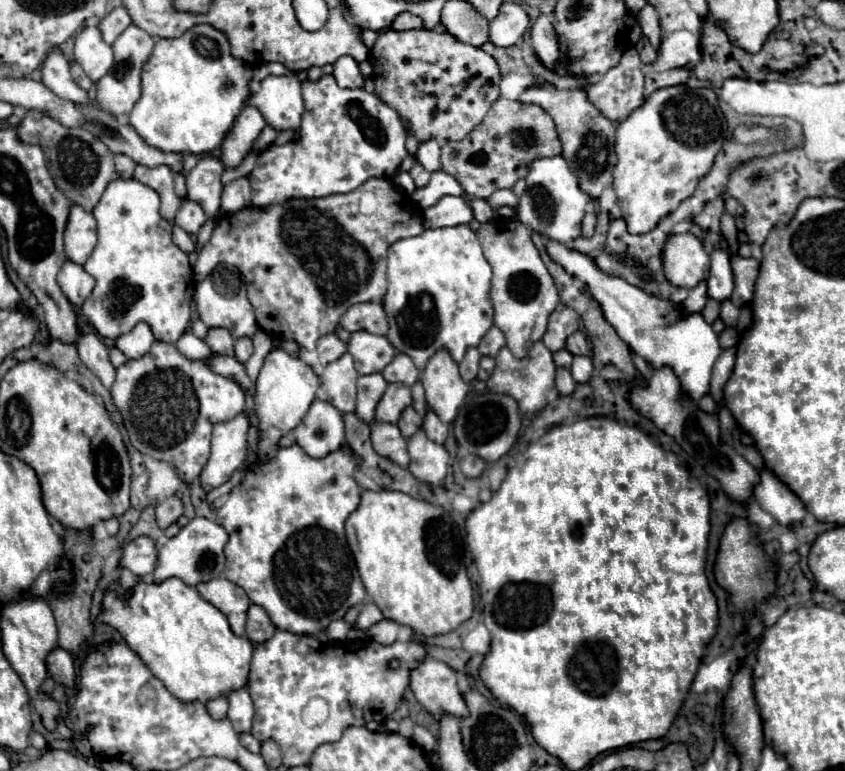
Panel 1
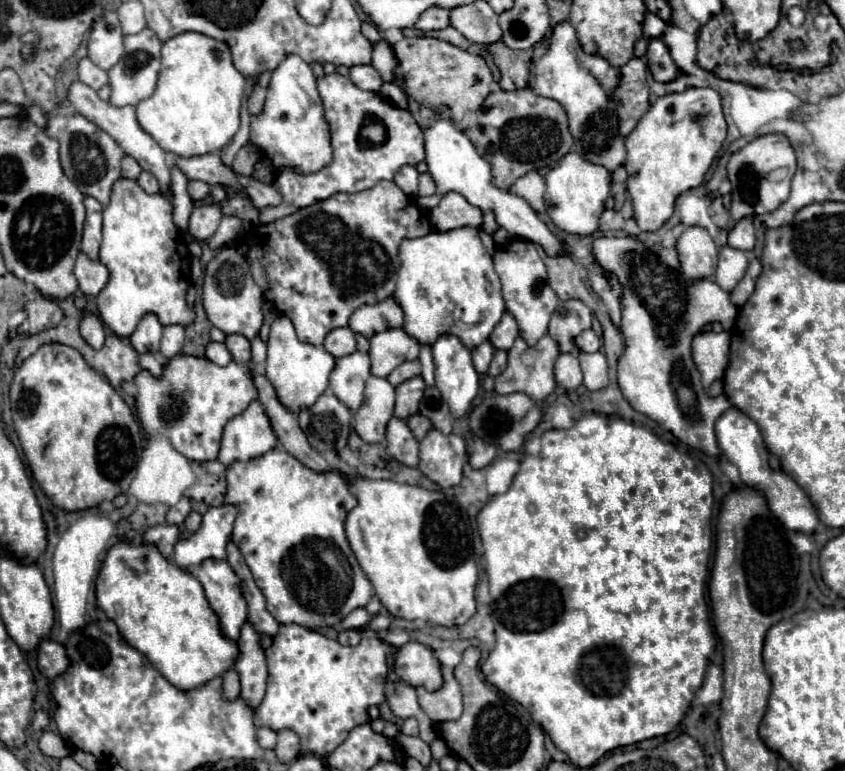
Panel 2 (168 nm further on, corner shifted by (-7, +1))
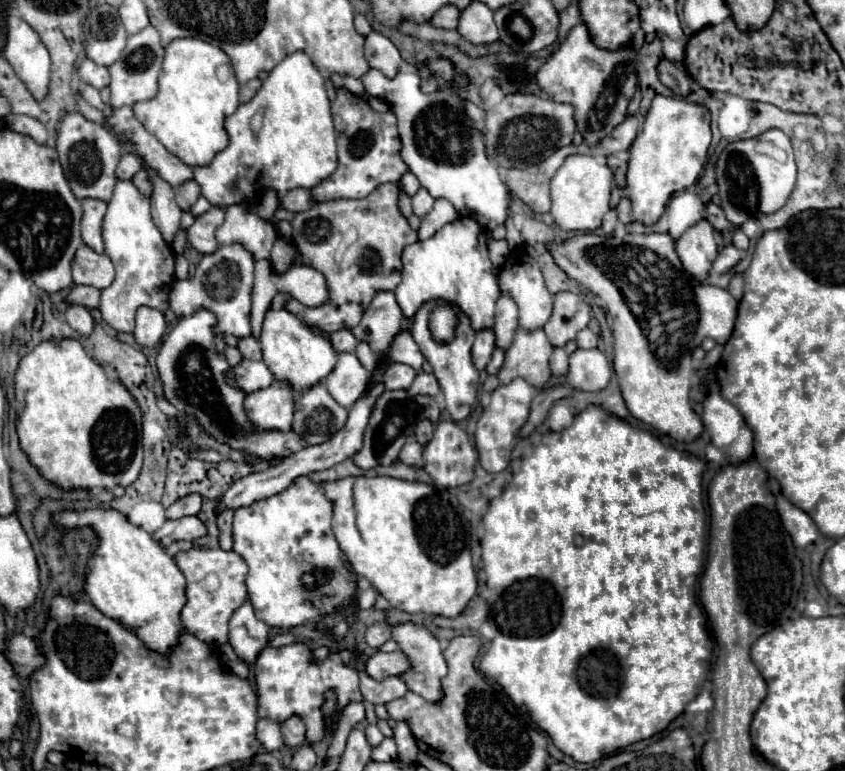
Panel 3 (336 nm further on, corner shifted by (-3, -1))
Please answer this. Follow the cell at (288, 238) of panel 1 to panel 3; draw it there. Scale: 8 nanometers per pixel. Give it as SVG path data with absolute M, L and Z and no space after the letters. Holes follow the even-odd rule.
M385 183L367 199L321 201L319 207L295 215L291 221L293 243L301 253L301 261L327 277L331 303L327 303L327 307L311 309L291 299L285 307L299 311L307 323L319 323L323 333L333 333L339 329L353 329L361 321L375 293L393 291L399 285L401 251L417 241L417 233L409 227L397 207L399 191L397 183Z

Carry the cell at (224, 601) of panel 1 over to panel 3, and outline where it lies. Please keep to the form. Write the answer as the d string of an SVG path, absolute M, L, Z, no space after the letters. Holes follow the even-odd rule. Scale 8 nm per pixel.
M193 547L175 555L181 573L187 579L187 603L181 609L181 623L193 635L199 635L205 643L223 645L227 643L227 623L237 607L247 601L247 563L235 551L221 547Z

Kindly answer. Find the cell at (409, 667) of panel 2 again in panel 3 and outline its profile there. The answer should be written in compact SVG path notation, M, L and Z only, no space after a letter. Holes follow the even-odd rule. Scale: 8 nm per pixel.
M377 651L365 661L365 673L377 681L389 675L401 675L403 671L407 671L407 667L409 667L407 657L401 651L393 651L393 653Z

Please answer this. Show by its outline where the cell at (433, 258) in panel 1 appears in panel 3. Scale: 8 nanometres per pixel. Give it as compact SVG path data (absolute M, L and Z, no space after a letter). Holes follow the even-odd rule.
M457 217L439 229L433 237L405 247L403 279L395 289L395 297L405 317L413 317L427 299L443 299L451 301L461 311L467 311L475 331L491 329L495 301L501 295L497 275L491 269L493 263L487 253L485 229L473 217Z

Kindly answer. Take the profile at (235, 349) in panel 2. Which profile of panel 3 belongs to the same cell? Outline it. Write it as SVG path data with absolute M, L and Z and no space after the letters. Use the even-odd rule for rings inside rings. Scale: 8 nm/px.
M243 337L237 347L245 359L261 359L261 345L255 337Z

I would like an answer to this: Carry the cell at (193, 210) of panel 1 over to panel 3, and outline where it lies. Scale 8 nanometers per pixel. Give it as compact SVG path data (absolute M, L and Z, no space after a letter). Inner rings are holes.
M211 207L205 215L199 215L195 223L187 229L187 241L201 253L201 255L211 255L219 249L219 243L215 239L215 229L223 223L223 209L221 207Z

